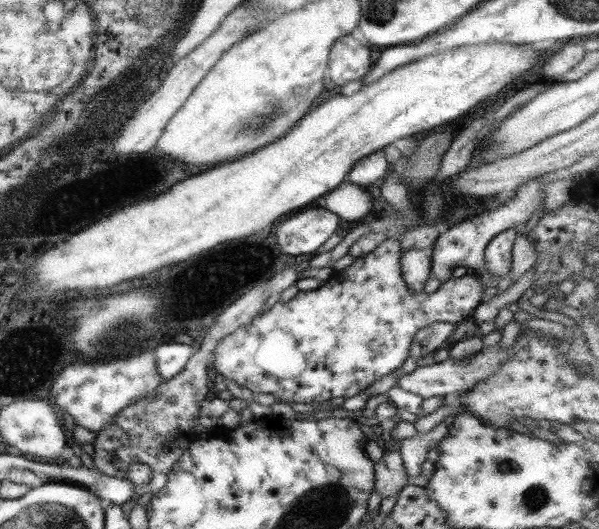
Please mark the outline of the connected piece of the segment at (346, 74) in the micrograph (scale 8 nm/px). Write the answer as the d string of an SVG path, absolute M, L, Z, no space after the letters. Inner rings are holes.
M350 34L339 37L331 46L326 67L326 81L335 85L345 85L347 81L357 81L371 67L371 53Z

